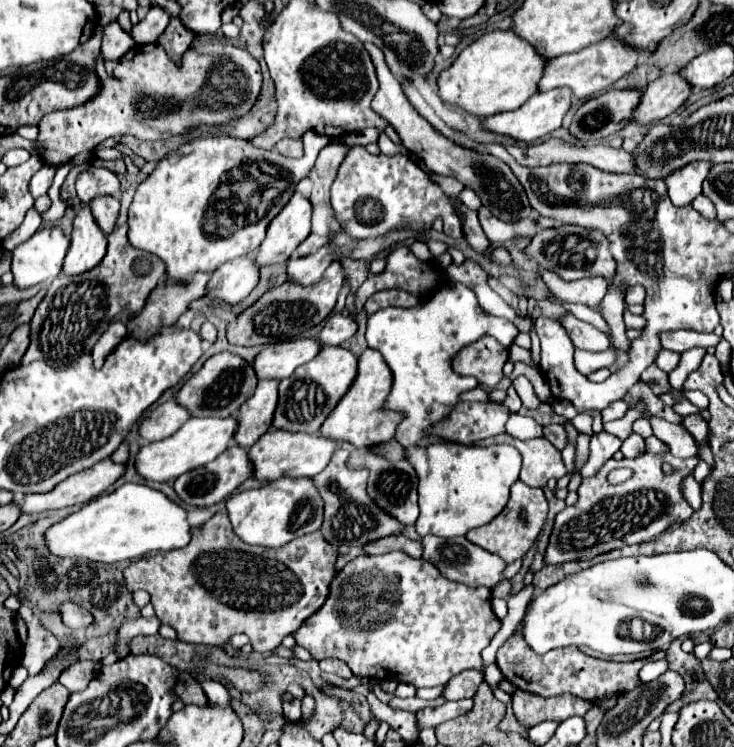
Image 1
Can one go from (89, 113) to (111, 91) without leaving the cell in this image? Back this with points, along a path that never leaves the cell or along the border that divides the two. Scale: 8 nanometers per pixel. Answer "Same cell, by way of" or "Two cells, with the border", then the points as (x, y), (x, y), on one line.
Same cell, by way of (100, 103)

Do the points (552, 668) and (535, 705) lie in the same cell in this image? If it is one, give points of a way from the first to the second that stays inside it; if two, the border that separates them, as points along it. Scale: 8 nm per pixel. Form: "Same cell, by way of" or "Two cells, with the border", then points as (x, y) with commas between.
Two cells, with the border (517, 689), (532, 692), (532, 694), (543, 697), (556, 697), (568, 693), (593, 703)

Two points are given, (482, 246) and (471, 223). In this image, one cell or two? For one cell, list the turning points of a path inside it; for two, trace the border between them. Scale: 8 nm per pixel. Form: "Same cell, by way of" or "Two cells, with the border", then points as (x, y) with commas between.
Same cell, by way of (480, 235)

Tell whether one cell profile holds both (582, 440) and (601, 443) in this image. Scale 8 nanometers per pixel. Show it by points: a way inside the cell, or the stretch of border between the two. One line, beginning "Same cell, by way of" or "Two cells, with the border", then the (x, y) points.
Two cells, with the border (579, 472), (580, 468), (582, 468), (582, 466), (584, 466), (584, 464), (588, 462), (588, 458), (590, 457), (591, 437)

